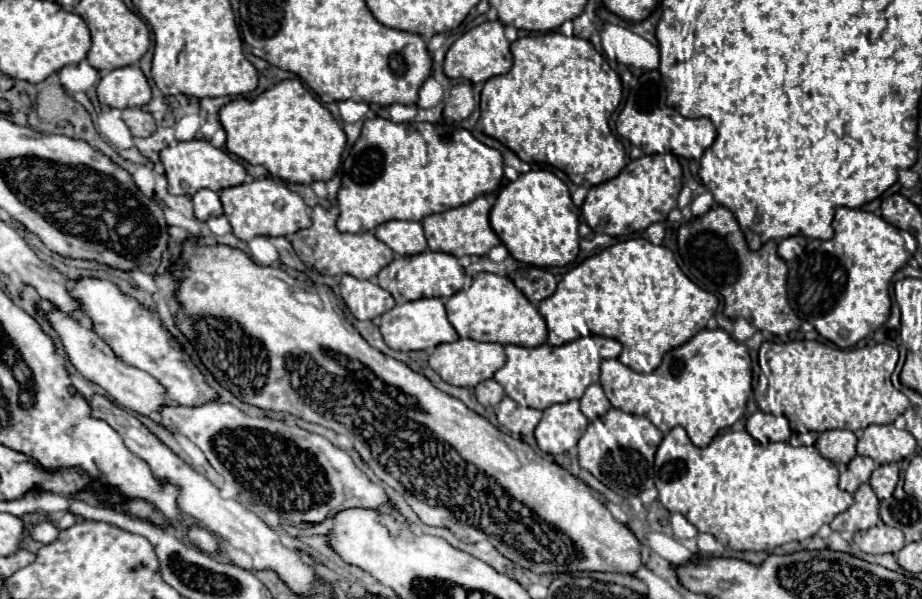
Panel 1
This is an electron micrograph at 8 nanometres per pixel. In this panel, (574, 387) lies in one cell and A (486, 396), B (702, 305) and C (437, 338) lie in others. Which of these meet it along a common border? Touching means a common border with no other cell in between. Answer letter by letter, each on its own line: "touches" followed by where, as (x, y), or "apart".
A: touches (500, 385)
B: touches (588, 335)
C: apart

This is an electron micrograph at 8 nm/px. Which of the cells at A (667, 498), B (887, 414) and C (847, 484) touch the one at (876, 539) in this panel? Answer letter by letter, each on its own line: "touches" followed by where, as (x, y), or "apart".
A: touches (859, 547)
B: apart
C: apart

